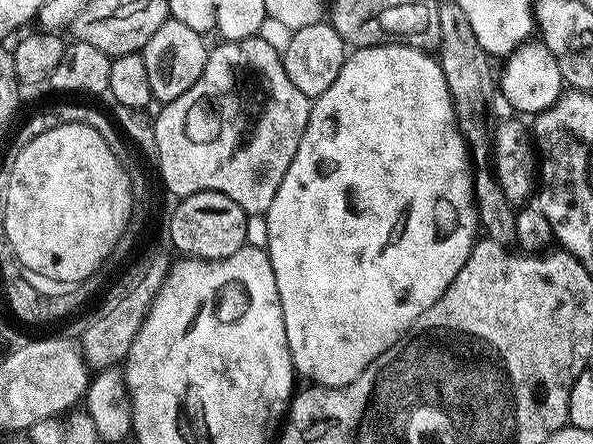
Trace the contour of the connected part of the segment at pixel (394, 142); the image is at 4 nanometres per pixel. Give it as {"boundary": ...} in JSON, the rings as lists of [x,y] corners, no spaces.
{"boundary":[[[364,45],[356,48],[348,56],[347,62],[341,67],[337,79],[333,79],[333,84],[329,87],[329,91],[325,91],[321,96],[312,100],[311,114],[309,115],[309,123],[305,127],[305,135],[301,135],[301,143],[297,147],[297,155],[293,155],[293,163],[289,163],[289,171],[285,171],[285,179],[281,179],[281,187],[277,187],[277,195],[273,195],[273,203],[269,203],[265,220],[267,220],[267,242],[265,242],[265,248],[269,259],[273,263],[273,275],[277,275],[277,295],[281,295],[281,311],[285,315],[287,346],[295,364],[296,374],[300,378],[308,377],[306,380],[316,385],[348,385],[353,379],[357,379],[357,375],[361,375],[361,371],[365,371],[365,367],[369,367],[369,363],[373,363],[373,359],[377,359],[377,355],[381,355],[389,347],[393,347],[393,343],[397,343],[397,339],[405,336],[411,324],[422,313],[429,311],[429,307],[433,307],[433,303],[437,303],[437,299],[441,299],[441,295],[447,290],[449,283],[453,283],[457,271],[461,271],[461,267],[465,267],[465,259],[469,259],[471,249],[475,246],[477,240],[475,232],[479,233],[481,229],[474,195],[473,161],[469,156],[467,141],[459,130],[449,87],[446,86],[445,75],[442,74],[442,67],[439,65],[438,60],[428,50],[418,49],[412,45]]]}

